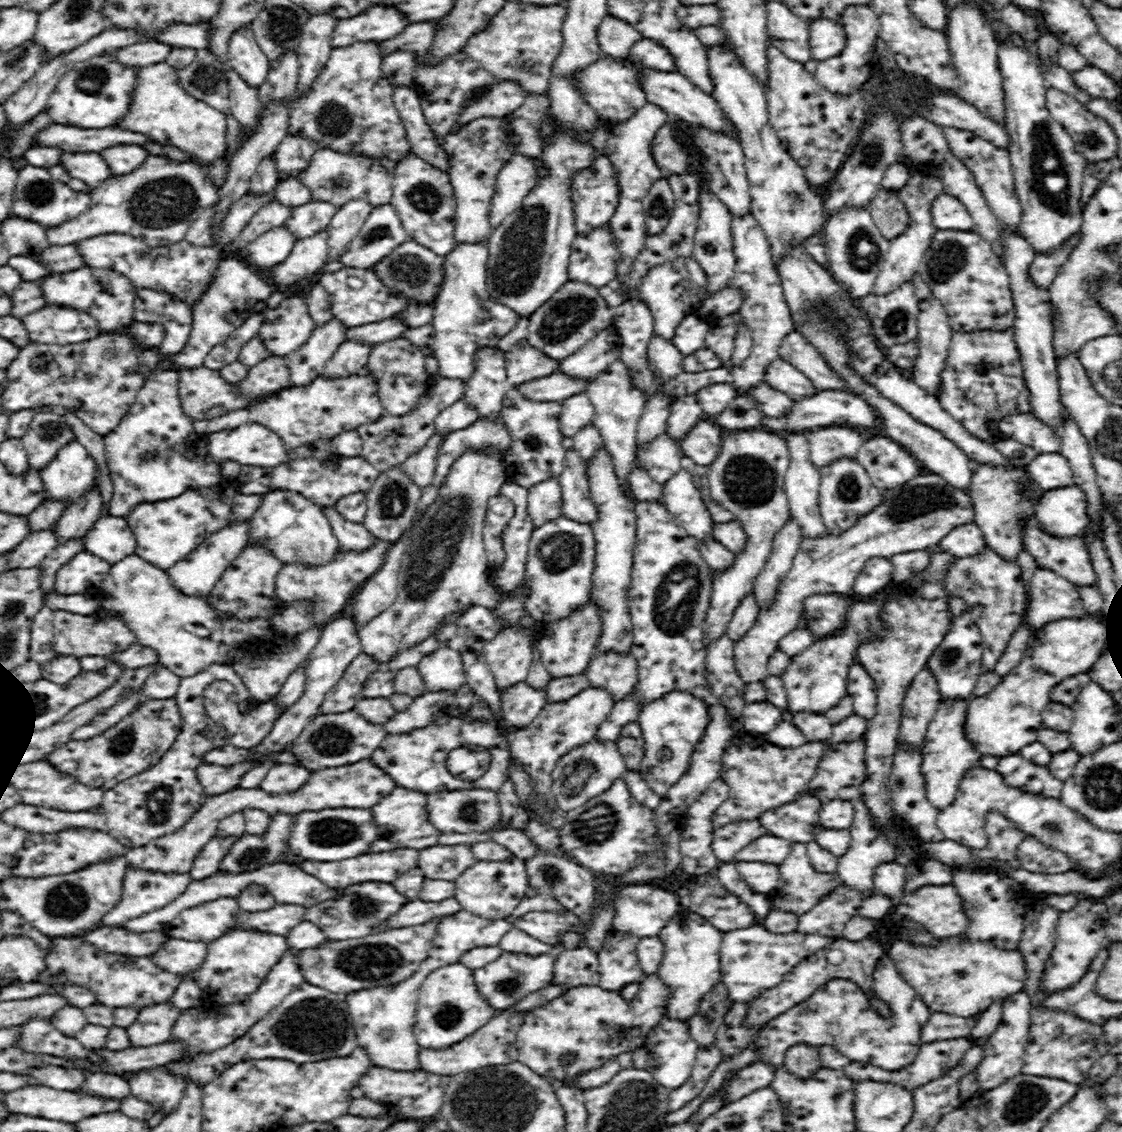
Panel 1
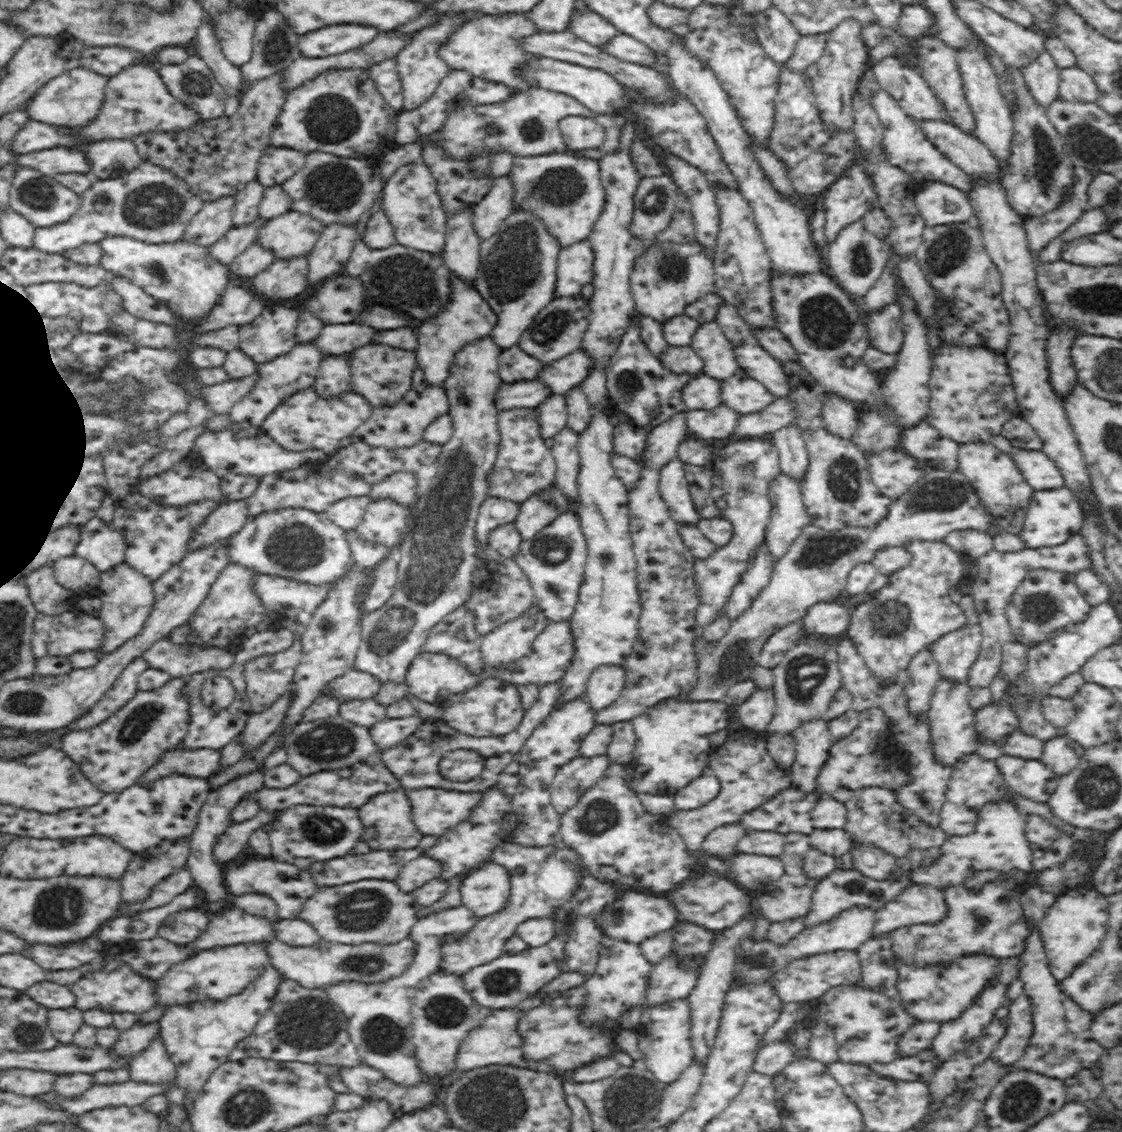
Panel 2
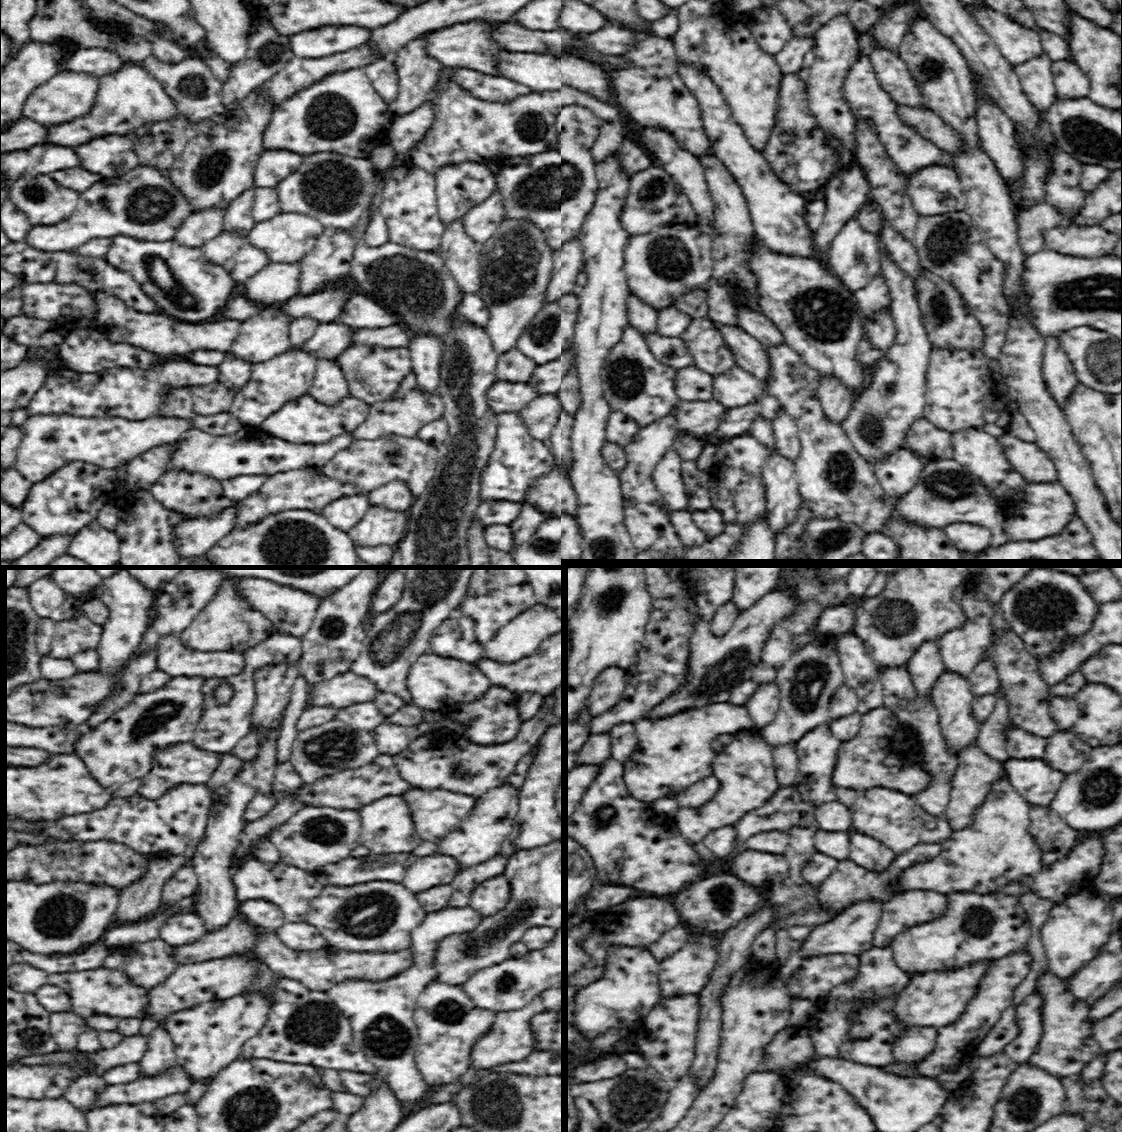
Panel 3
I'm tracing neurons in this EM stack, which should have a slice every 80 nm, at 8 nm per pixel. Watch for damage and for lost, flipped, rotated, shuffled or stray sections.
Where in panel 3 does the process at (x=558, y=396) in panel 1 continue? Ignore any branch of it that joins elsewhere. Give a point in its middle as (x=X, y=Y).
(x=504, y=397)

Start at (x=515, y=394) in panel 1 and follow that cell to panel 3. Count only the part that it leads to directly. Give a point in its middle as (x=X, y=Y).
(x=518, y=460)

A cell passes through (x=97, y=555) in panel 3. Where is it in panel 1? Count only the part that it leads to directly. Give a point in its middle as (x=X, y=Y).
(x=111, y=538)

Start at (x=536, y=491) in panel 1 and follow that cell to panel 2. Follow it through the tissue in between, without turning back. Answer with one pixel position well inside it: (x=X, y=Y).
(x=536, y=514)

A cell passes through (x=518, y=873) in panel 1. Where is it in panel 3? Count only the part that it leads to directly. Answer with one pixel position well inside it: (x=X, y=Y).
(x=490, y=897)

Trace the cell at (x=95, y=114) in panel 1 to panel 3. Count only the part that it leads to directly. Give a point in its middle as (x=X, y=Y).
(x=68, y=96)

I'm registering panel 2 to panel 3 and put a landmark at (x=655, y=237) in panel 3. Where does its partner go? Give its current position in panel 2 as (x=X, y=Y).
(x=657, y=245)

